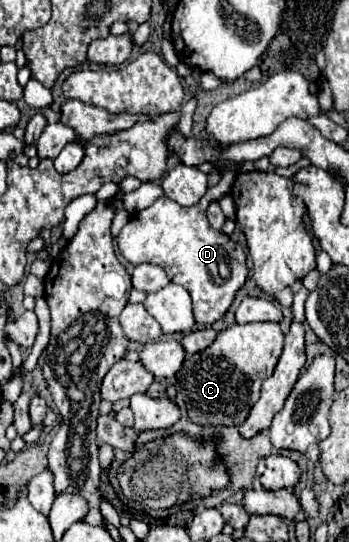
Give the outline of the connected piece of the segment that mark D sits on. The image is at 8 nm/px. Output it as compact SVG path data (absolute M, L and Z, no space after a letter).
M226 170L222 174L222 180L216 186L208 188L204 198L190 208L184 208L162 196L150 208L138 212L116 236L118 250L128 262L132 262L134 266L142 262L162 266L172 282L188 290L192 298L194 320L198 326L210 326L216 320L224 318L234 302L236 292L248 278L244 250L224 232L214 230L206 218L208 206L230 192L234 178L236 174L232 170Z

